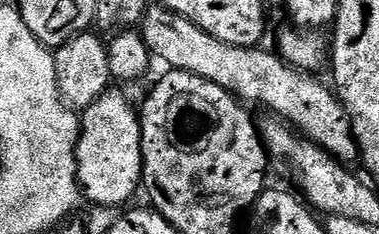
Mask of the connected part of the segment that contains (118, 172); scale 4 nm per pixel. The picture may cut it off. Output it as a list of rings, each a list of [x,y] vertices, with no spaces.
[[[115,89],[106,90],[95,103],[82,110],[74,148],[77,184],[91,205],[118,208],[140,190],[142,179],[141,122],[128,99]]]

